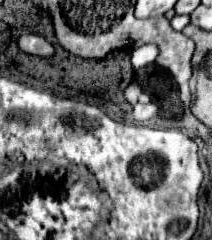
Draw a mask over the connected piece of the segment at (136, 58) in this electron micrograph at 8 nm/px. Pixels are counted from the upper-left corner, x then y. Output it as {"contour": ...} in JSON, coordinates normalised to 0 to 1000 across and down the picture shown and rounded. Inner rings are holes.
{"contour":[[[679,183],[660,200],[632,200],[623,208],[623,250],[613,250],[623,283],[651,292],[651,283],[670,283],[689,267],[717,267],[736,250],[736,233],[745,233],[745,200],[726,183]]]}

